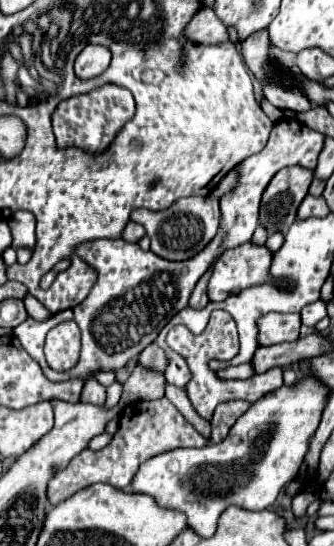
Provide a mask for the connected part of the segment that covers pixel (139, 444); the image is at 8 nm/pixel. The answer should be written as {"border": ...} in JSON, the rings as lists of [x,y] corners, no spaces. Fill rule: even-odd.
{"border":[[[165,397],[157,401],[137,401],[127,405],[119,415],[119,429],[113,435],[111,443],[99,451],[83,449],[71,459],[71,463],[59,471],[49,483],[49,505],[59,505],[73,493],[87,489],[95,483],[107,483],[117,489],[129,489],[139,465],[159,453],[171,451],[175,447],[205,447],[209,441],[195,431],[193,425],[167,401]]]}

